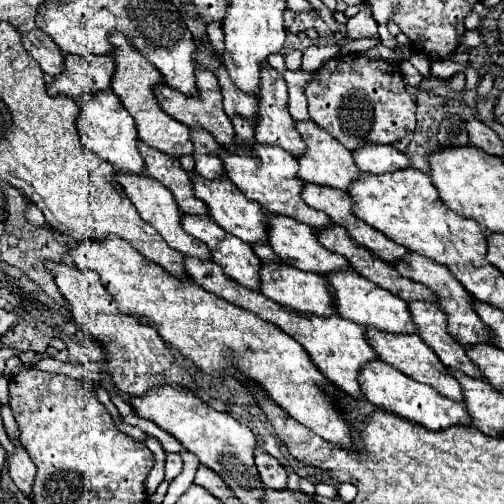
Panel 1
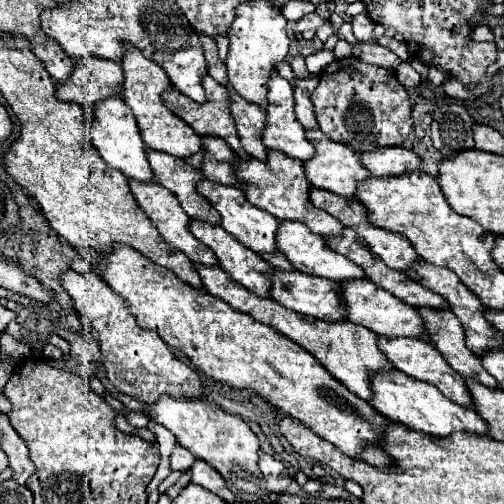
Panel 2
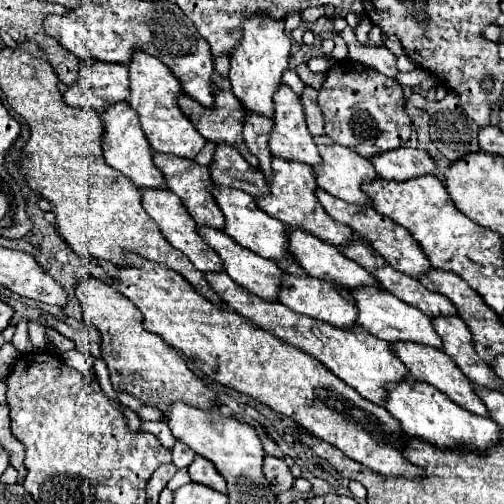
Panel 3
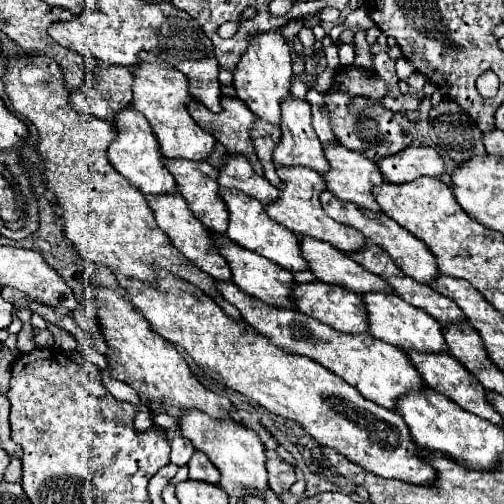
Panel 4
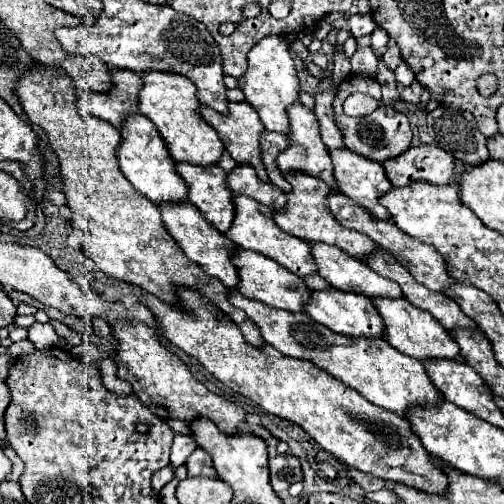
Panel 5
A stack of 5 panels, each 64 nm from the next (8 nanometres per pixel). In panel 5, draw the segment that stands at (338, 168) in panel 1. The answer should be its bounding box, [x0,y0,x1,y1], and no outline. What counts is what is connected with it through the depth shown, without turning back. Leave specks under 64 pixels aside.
[330,148,392,220]

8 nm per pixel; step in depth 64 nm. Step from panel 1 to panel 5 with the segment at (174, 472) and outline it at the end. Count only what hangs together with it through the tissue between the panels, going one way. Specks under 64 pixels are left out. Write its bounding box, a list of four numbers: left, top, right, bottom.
[170,434,196,466]

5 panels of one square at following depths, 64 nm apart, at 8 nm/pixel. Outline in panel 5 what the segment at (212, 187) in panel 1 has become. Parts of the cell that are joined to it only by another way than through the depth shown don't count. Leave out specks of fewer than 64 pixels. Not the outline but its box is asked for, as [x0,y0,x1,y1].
[228,196,316,276]

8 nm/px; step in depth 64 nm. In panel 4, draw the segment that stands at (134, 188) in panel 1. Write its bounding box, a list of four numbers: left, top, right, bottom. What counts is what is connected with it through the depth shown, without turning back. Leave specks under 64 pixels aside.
[146,194,230,282]

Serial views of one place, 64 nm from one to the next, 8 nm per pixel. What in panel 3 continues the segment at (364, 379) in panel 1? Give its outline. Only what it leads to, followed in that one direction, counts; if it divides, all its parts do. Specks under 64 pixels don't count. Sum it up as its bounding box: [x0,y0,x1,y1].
[384,378,500,452]

